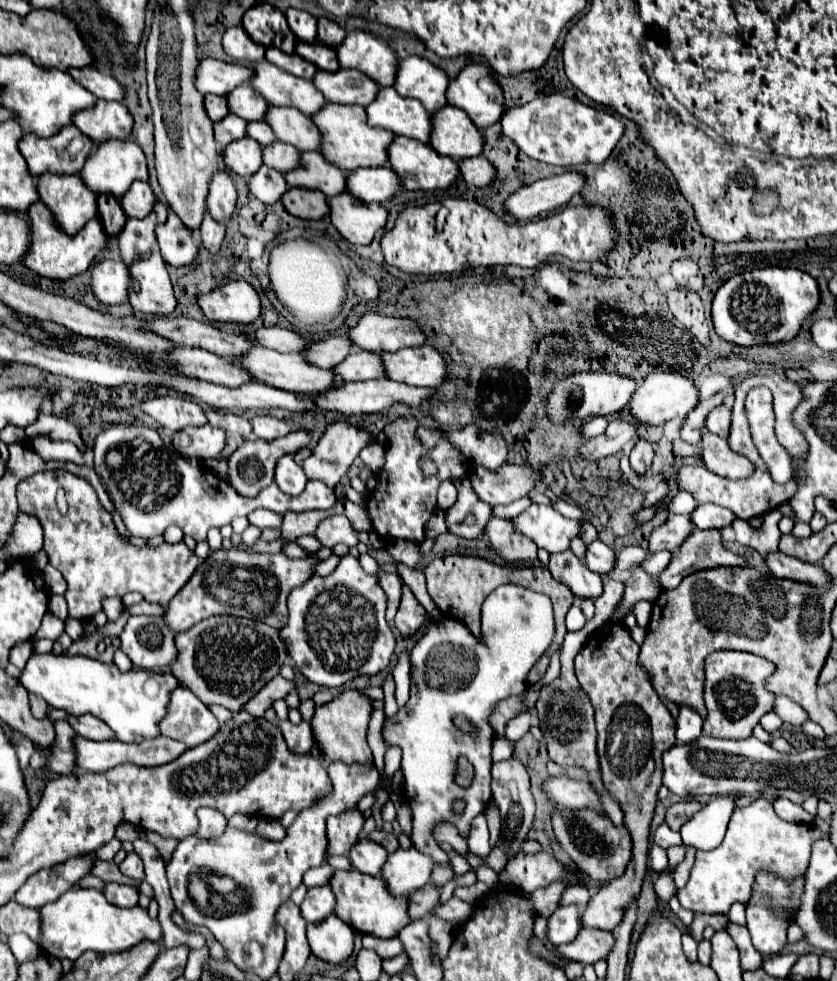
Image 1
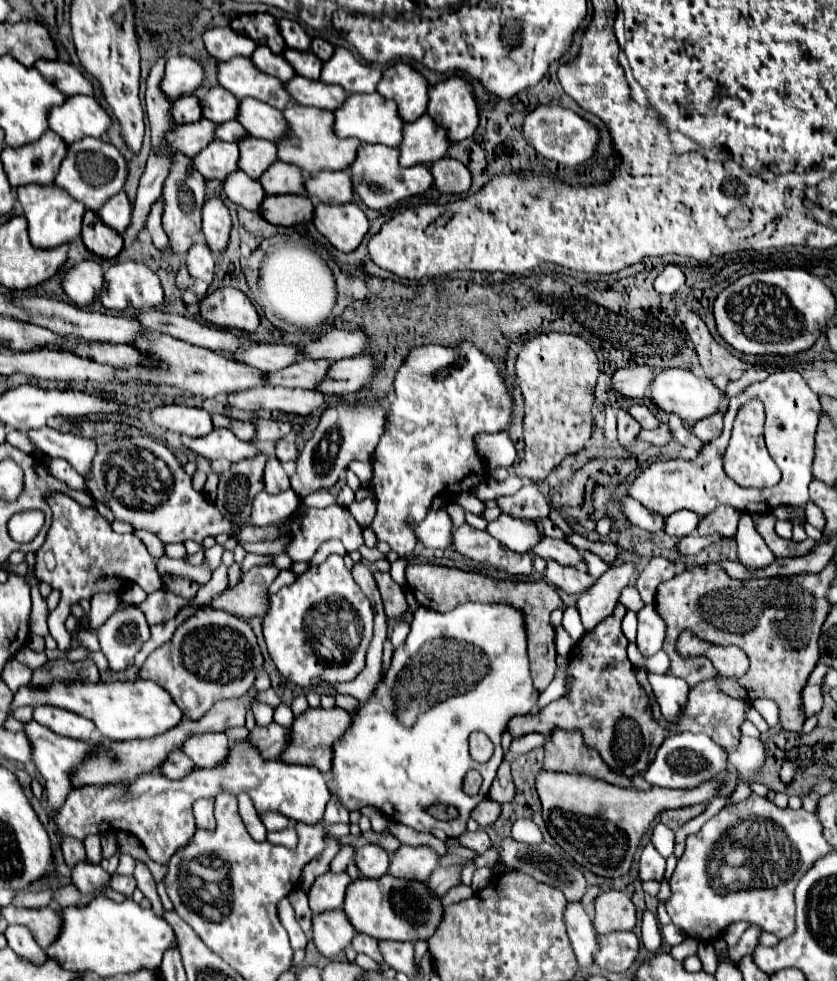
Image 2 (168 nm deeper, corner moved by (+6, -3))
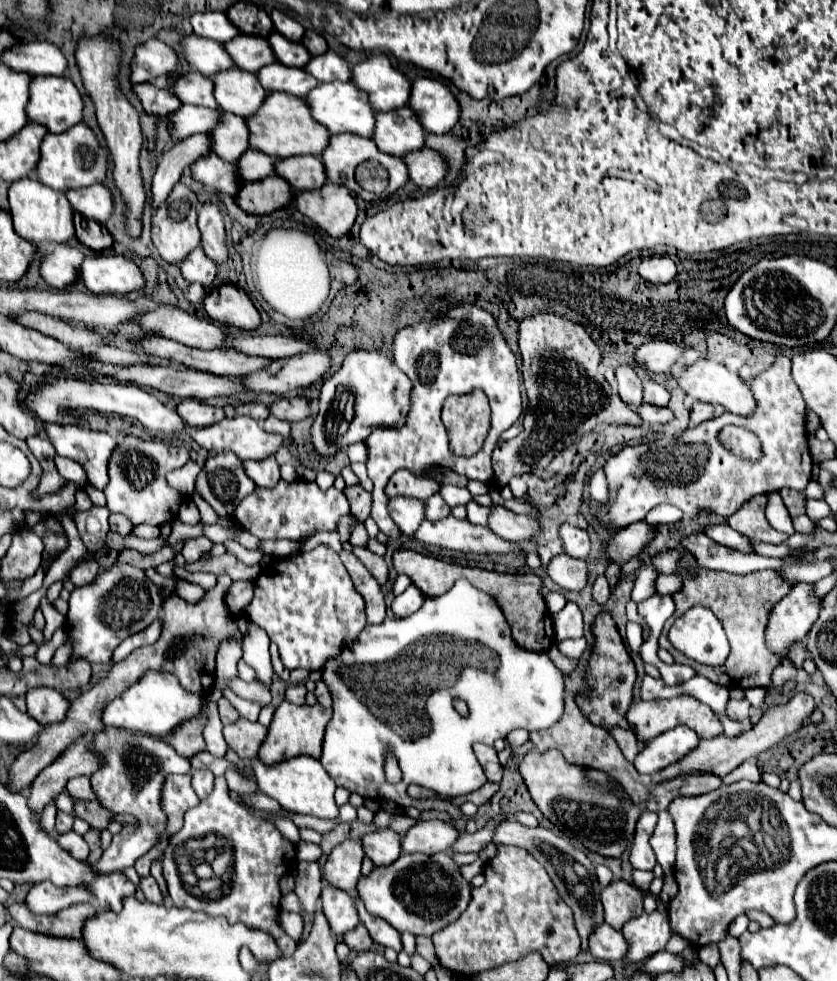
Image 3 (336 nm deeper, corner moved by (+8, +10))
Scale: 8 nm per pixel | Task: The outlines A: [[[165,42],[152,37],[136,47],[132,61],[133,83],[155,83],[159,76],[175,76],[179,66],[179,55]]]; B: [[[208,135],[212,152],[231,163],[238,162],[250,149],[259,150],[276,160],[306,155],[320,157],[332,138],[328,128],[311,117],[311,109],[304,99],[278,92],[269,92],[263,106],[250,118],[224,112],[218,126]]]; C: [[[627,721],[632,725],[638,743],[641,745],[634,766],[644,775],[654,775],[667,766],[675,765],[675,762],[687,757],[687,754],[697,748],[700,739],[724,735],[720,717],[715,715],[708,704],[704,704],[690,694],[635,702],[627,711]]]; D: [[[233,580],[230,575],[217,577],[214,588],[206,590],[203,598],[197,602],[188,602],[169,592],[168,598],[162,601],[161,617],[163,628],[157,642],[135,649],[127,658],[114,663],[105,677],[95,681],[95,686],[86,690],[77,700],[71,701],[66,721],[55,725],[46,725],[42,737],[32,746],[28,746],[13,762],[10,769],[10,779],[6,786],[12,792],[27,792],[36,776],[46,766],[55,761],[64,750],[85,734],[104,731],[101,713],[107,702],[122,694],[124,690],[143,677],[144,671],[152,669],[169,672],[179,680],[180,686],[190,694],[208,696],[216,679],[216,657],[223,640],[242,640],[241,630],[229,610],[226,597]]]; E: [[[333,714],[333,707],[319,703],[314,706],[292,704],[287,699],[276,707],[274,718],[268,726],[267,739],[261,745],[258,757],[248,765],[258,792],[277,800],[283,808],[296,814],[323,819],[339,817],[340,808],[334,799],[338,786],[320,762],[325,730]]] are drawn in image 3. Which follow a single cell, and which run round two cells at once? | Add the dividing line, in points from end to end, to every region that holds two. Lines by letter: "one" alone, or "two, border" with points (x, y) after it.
A: one
B: two, border (246, 118), (249, 133), (250, 148)
C: two, border (700, 738), (688, 725), (681, 723), (640, 744)
D: one
E: two, border (257, 757), (267, 764), (276, 763), (288, 757), (301, 754), (319, 759)

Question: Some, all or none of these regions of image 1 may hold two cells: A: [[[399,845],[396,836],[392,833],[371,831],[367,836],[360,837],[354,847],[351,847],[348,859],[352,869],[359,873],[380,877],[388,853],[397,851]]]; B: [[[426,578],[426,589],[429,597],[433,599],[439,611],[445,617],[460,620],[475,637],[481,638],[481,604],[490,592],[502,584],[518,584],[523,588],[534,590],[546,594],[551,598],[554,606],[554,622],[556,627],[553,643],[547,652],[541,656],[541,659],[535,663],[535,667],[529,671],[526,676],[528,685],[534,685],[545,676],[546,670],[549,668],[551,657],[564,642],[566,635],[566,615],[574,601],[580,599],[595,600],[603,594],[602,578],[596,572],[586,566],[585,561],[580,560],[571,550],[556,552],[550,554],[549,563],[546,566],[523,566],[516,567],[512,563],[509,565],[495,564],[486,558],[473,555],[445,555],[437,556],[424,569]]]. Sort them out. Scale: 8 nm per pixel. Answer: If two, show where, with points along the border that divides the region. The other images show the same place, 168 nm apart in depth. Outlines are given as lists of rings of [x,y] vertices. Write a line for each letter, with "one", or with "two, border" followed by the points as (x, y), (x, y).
A: two, border (366, 836), (381, 845), (388, 852)
B: two, border (546, 566), (548, 572), (577, 599)

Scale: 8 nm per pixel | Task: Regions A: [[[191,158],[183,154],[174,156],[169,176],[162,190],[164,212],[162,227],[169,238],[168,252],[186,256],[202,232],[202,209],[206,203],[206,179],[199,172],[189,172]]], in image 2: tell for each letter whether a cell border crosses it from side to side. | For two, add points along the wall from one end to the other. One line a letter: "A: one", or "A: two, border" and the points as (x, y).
A: one

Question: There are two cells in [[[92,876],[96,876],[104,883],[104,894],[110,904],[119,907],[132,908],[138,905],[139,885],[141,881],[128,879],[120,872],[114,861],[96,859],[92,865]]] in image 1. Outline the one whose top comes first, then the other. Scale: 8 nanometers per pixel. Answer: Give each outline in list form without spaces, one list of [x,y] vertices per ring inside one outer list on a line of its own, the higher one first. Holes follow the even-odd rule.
[[[96,859],[95,864],[92,865],[92,876],[96,876],[103,881],[103,883],[117,883],[123,885],[130,885],[139,891],[141,881],[136,879],[128,879],[127,876],[120,872],[117,864],[114,861],[103,861]]]
[[[104,883],[103,893],[110,904],[132,908],[138,905],[140,892],[135,887],[117,883]]]

